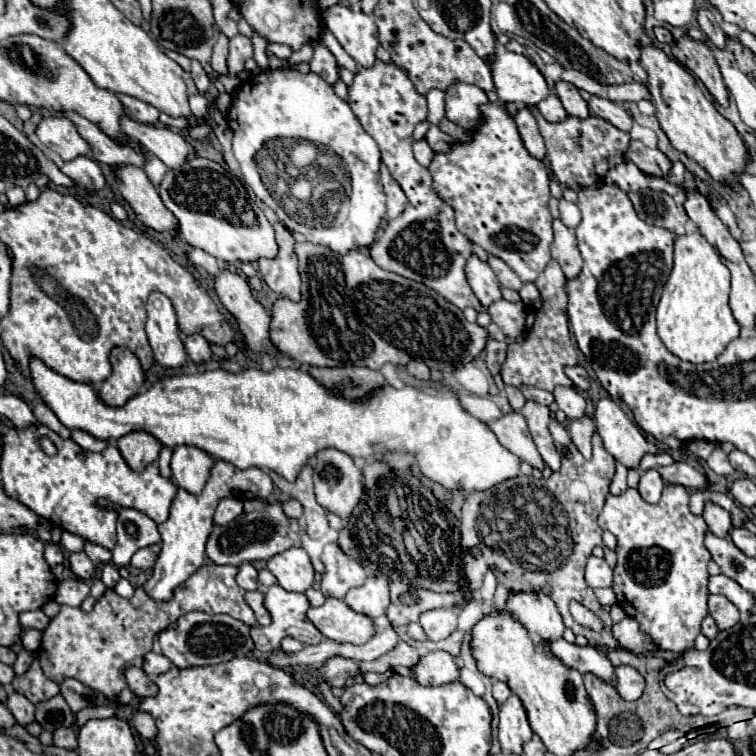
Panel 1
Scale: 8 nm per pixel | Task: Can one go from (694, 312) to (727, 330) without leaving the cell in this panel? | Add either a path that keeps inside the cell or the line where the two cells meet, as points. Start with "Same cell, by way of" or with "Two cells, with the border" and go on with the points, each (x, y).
Same cell, by way of (707, 329)

